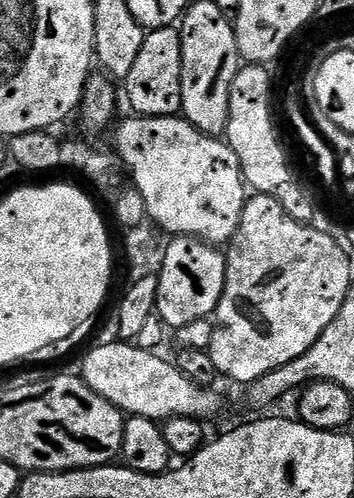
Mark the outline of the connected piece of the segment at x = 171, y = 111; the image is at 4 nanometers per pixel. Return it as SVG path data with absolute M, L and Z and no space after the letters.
M179 27L154 28L145 35L142 50L126 81L128 104L137 117L175 116L182 106L182 38Z

